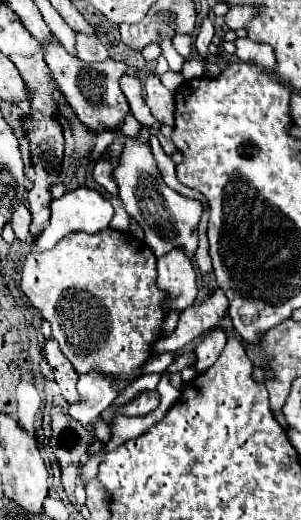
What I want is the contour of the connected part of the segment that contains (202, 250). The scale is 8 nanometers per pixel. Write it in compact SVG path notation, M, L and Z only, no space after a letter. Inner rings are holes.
M203 208L203 216L199 222L199 248L195 252L195 266L201 274L211 272L211 258L209 258L209 242L207 242L207 218L209 218L209 208Z

